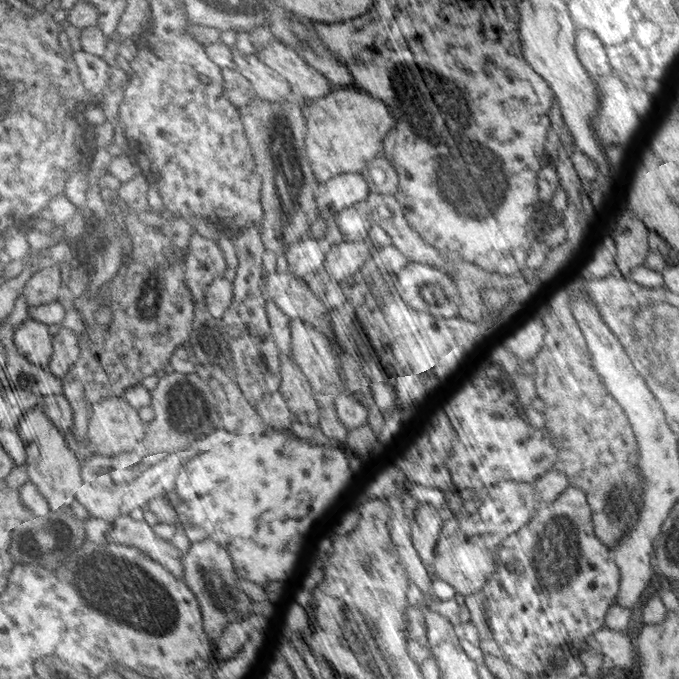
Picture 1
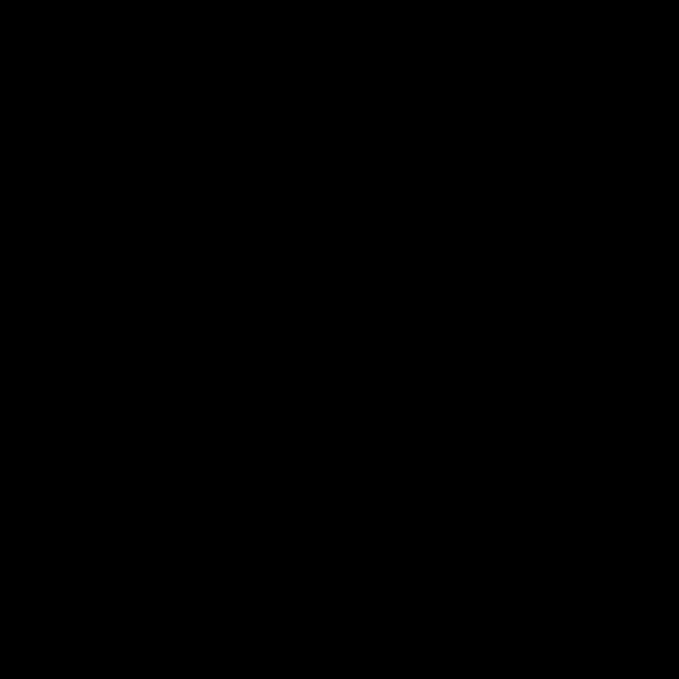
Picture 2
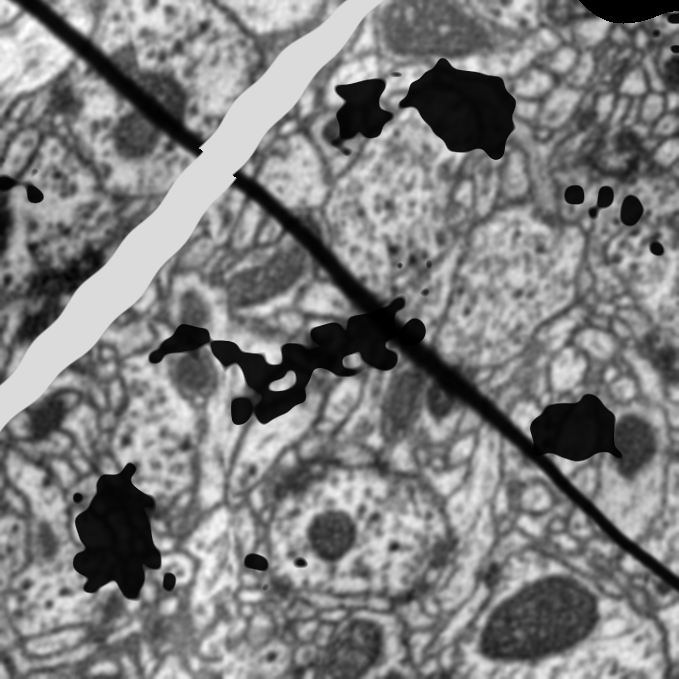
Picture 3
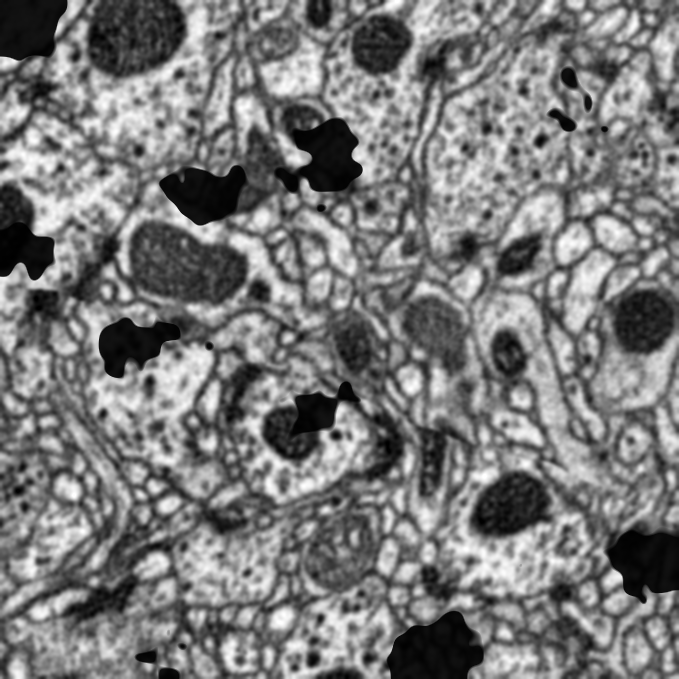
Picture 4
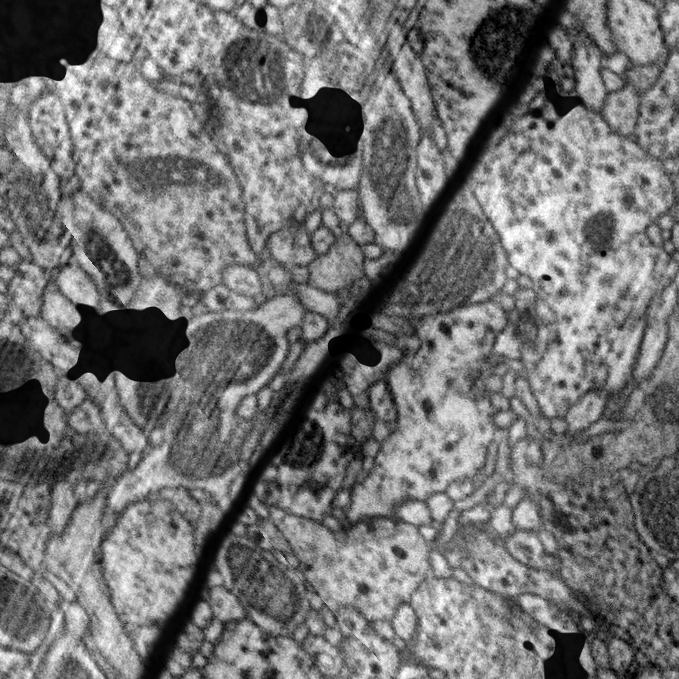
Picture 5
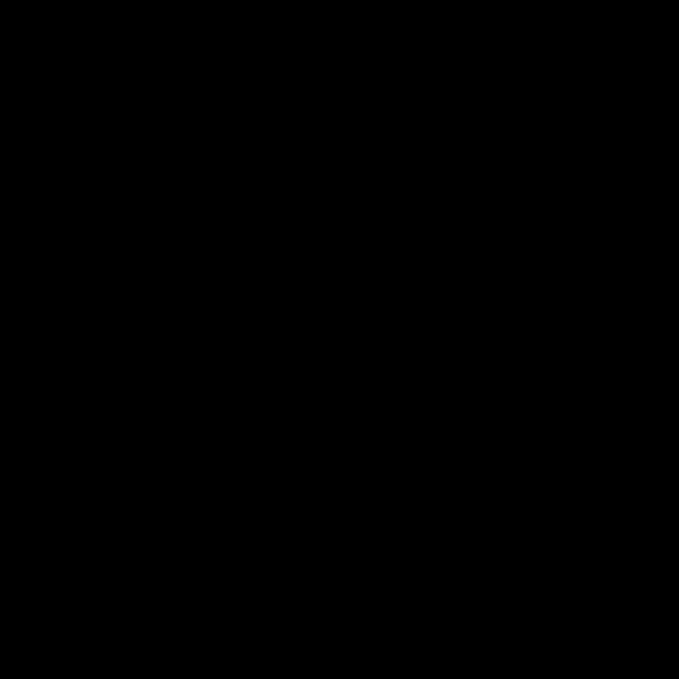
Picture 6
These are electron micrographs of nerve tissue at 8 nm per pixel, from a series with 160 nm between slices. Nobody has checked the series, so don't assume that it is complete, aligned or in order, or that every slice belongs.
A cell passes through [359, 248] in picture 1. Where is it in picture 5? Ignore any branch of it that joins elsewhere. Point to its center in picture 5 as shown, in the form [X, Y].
[223, 357]

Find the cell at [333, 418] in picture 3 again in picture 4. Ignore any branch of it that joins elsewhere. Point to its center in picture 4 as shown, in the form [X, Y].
[317, 286]

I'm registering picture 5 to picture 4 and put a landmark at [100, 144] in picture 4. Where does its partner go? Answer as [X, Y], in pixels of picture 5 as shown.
[503, 144]

